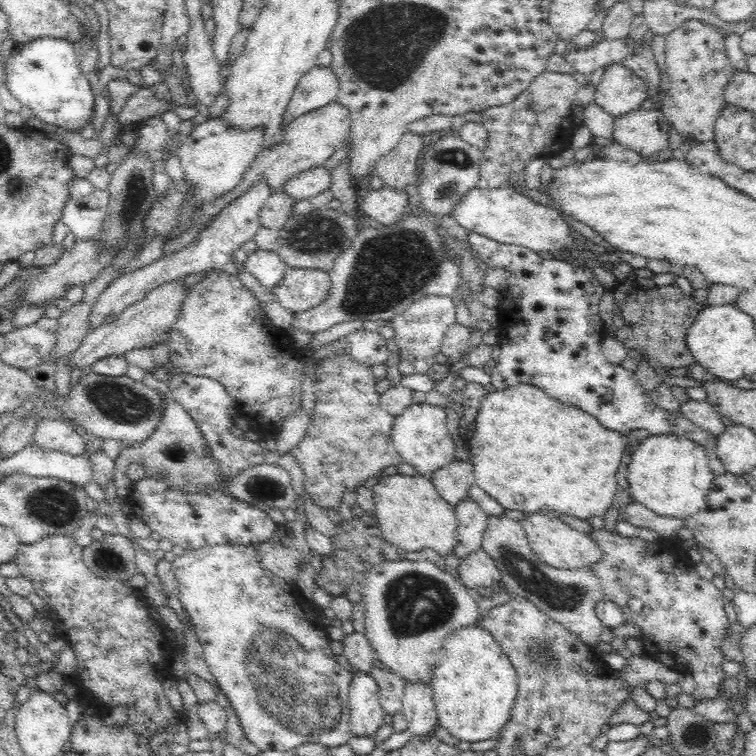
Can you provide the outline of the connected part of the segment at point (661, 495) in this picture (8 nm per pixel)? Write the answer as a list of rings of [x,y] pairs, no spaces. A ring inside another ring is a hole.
[[[676,434],[650,435],[642,440],[632,453],[632,461],[628,465],[626,478],[629,493],[634,501],[642,504],[652,513],[680,519],[688,519],[698,512],[705,504],[704,498],[712,488],[714,473],[710,471],[707,451],[693,441],[677,436]]]

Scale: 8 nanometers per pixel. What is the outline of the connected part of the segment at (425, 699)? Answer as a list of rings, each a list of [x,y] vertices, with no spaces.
[[[405,683],[401,701],[401,714],[407,724],[406,733],[424,736],[434,733],[439,726],[437,710],[433,701],[433,690],[426,683]]]

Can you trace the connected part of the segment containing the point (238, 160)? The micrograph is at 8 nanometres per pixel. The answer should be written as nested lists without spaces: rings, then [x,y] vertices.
[[[221,117],[209,118],[203,123],[193,126],[193,131],[186,137],[177,150],[184,170],[184,178],[180,181],[190,185],[190,192],[186,194],[184,202],[178,210],[178,224],[172,226],[167,241],[173,241],[188,228],[192,215],[201,207],[202,203],[212,202],[223,194],[231,193],[238,183],[242,182],[244,174],[248,171],[256,155],[264,149],[264,130],[261,126],[254,126],[250,130],[229,126]]]

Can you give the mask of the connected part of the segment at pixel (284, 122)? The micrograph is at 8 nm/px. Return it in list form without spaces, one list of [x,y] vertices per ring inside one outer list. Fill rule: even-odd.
[[[312,67],[300,80],[294,94],[285,106],[280,120],[280,131],[284,134],[300,115],[334,102],[337,98],[338,79],[330,67]]]

